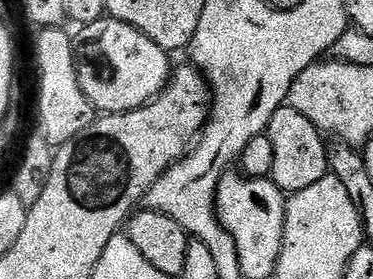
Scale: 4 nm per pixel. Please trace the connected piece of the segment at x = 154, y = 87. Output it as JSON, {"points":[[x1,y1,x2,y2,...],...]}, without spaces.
{"points":[[106,18,91,22,76,33,77,77,83,94,101,114,130,112,150,104,169,83,170,53,160,48,147,34,122,20]]}

